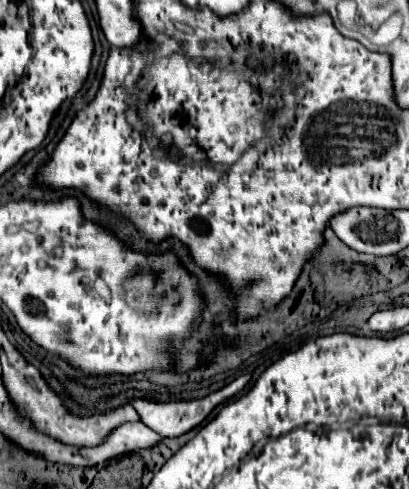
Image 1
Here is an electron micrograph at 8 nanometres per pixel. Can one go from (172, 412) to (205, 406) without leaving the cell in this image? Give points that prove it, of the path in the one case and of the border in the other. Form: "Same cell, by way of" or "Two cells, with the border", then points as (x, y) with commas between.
Same cell, by way of (177, 428)

